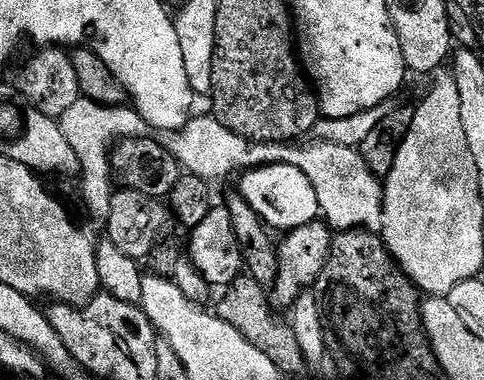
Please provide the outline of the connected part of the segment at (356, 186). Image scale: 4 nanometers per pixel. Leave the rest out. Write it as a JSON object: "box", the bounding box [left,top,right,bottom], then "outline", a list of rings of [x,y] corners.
{"box":[162,115,384,233],"outline":[[[195,115],[176,132],[163,132],[162,143],[189,175],[207,182],[222,180],[233,172],[260,168],[264,164],[291,164],[296,166],[312,182],[318,195],[318,210],[321,219],[338,232],[365,230],[381,233],[384,222],[383,181],[364,162],[361,151],[348,146],[310,142],[307,148],[294,148],[293,143],[265,144],[244,138],[228,130],[217,116]]]}

